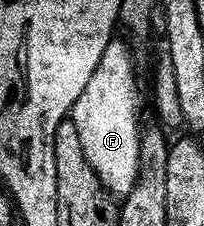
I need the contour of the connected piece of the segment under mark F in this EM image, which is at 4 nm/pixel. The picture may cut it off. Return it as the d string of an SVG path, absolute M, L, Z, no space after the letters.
M115 37L110 41L71 112L75 129L79 129L79 141L83 144L83 157L87 157L101 184L114 197L129 195L139 173L139 145L143 130L141 87L137 84L137 71L133 68L129 51L130 44L124 38Z

